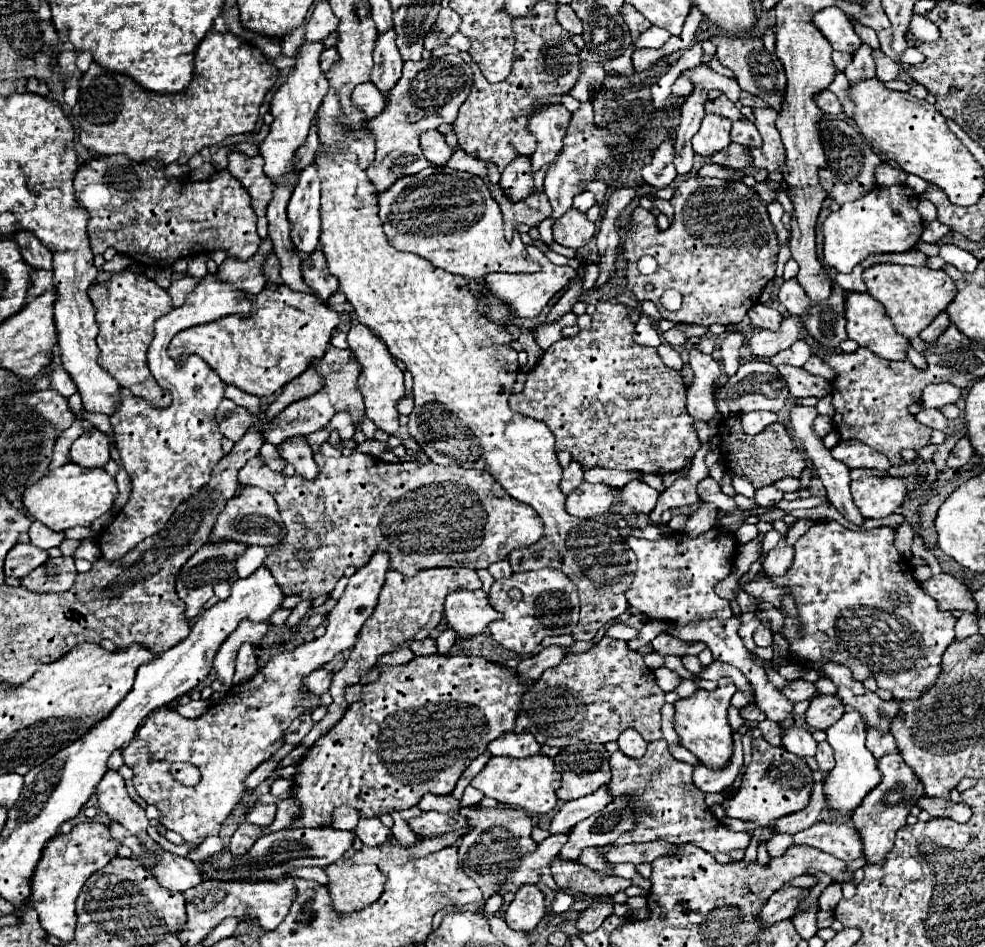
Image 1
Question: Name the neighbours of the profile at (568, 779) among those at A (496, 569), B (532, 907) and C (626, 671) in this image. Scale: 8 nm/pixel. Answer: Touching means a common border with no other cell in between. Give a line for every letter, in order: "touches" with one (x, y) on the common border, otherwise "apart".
A: apart
B: apart
C: touches (583, 742)

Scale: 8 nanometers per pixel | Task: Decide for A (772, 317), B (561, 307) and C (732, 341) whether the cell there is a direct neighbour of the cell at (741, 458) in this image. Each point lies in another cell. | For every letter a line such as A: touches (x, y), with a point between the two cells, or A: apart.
A: apart
B: apart
C: apart

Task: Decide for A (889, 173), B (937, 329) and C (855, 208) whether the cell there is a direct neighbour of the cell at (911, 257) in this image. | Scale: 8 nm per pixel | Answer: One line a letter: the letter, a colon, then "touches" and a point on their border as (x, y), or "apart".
A: apart
B: apart
C: touches (884, 253)

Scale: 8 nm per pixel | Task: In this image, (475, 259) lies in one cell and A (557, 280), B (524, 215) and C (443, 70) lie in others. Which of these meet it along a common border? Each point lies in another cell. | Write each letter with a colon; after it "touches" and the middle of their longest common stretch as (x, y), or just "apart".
A: touches (518, 273)
B: touches (497, 204)
C: touches (404, 176)

